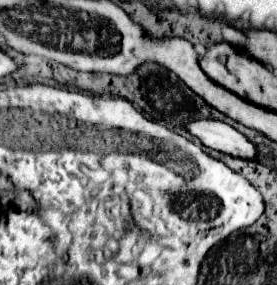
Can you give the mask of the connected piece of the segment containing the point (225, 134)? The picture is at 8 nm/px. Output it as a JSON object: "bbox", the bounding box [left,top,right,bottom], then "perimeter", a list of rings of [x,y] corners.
{"bbox":[186,120,258,160],"perimeter":[[[194,120],[186,128],[206,148],[212,148],[242,160],[254,160],[258,156],[256,146],[222,120]]]}

